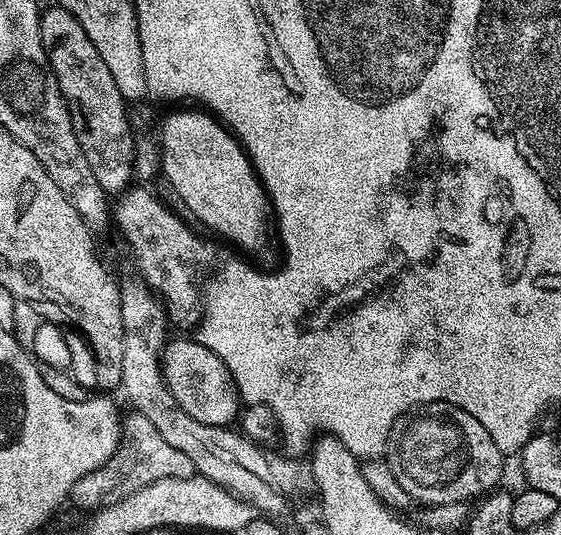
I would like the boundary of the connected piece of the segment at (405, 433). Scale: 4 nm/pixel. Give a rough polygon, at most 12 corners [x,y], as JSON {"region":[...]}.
{"region":[[426,402],[389,431],[399,488],[430,507],[490,493],[503,455],[475,416]]}

